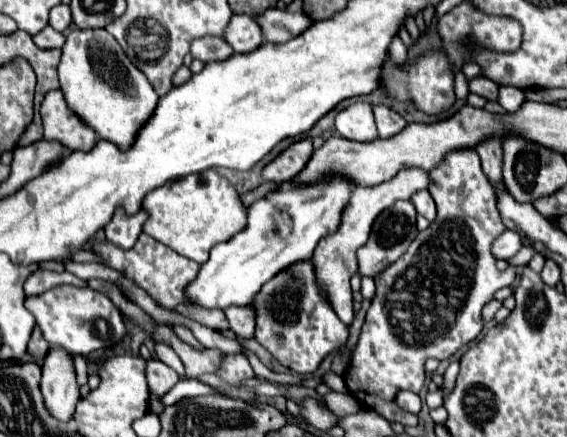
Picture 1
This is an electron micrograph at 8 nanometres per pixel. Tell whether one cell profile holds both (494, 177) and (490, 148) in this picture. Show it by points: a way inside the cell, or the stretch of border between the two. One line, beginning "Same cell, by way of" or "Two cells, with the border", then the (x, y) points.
Same cell, by way of (493, 163)

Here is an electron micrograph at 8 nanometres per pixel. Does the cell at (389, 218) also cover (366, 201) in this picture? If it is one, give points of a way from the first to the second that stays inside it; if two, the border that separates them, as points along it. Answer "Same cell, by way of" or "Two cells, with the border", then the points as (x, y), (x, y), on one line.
Two cells, with the border (358, 272), (357, 252), (360, 247), (363, 247), (368, 242), (376, 217), (384, 209), (394, 205), (396, 201), (410, 200)

